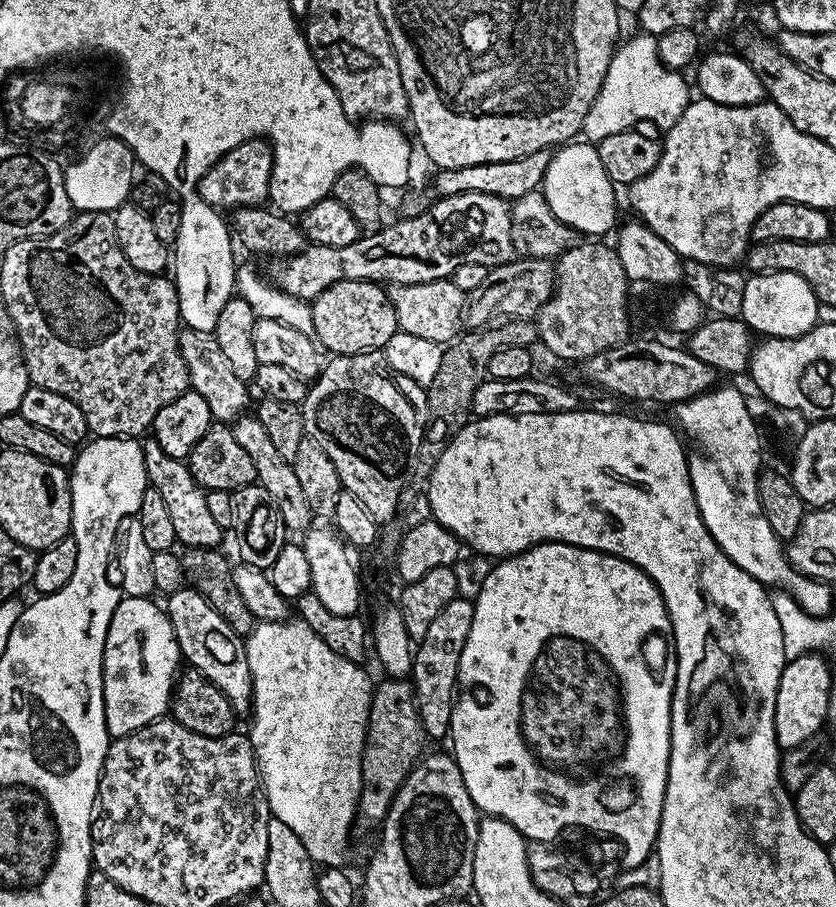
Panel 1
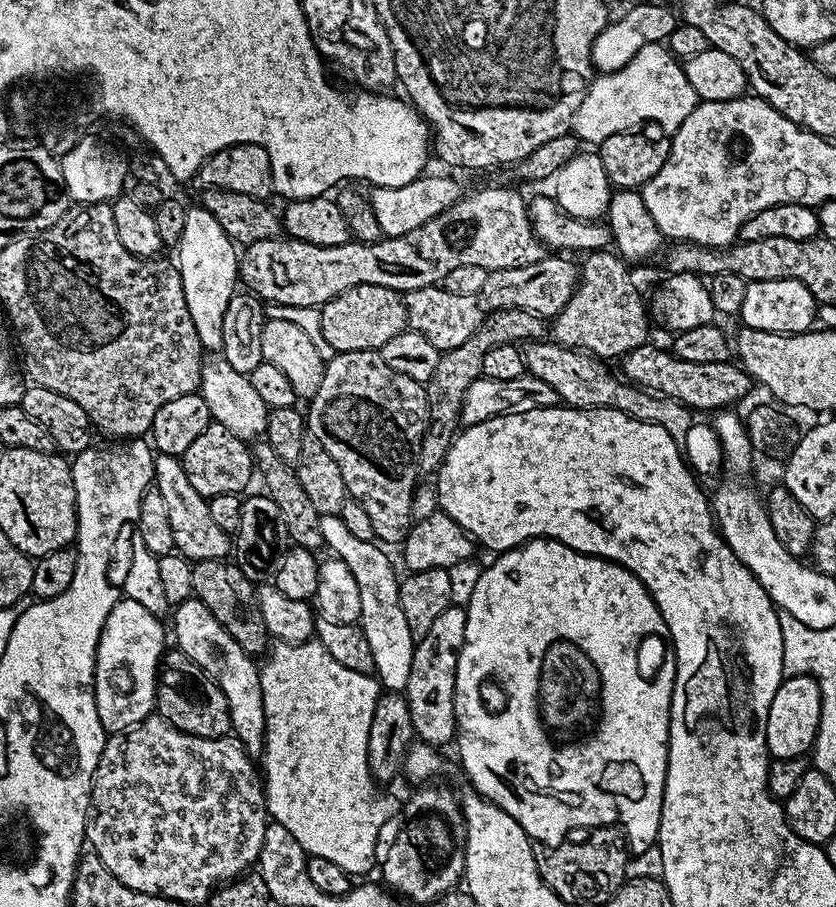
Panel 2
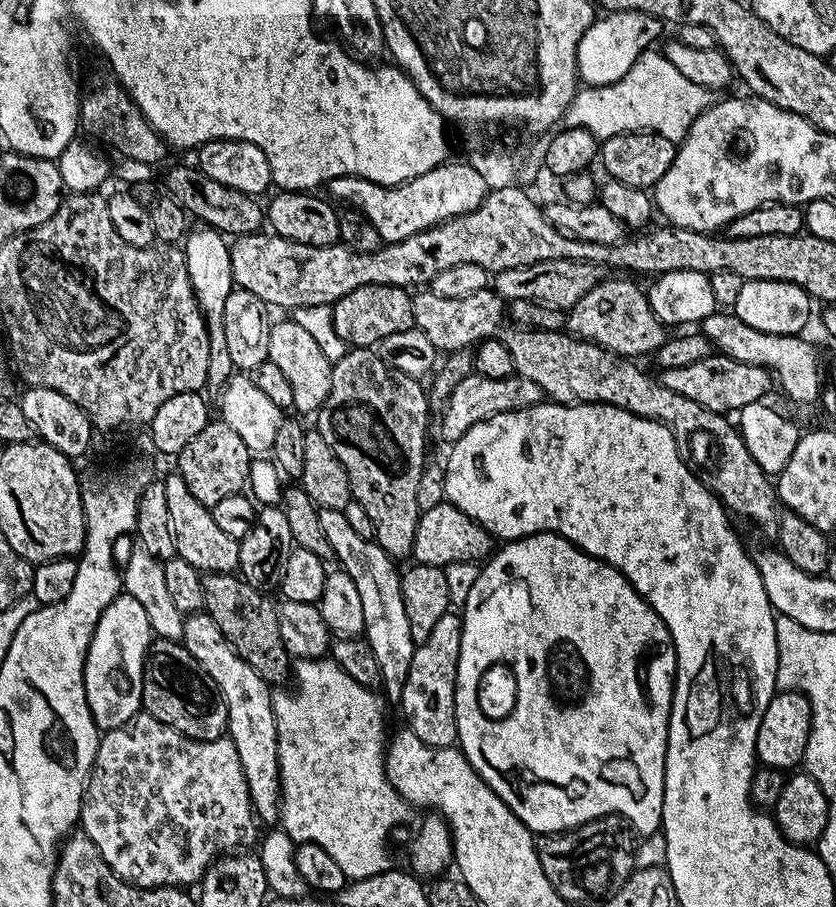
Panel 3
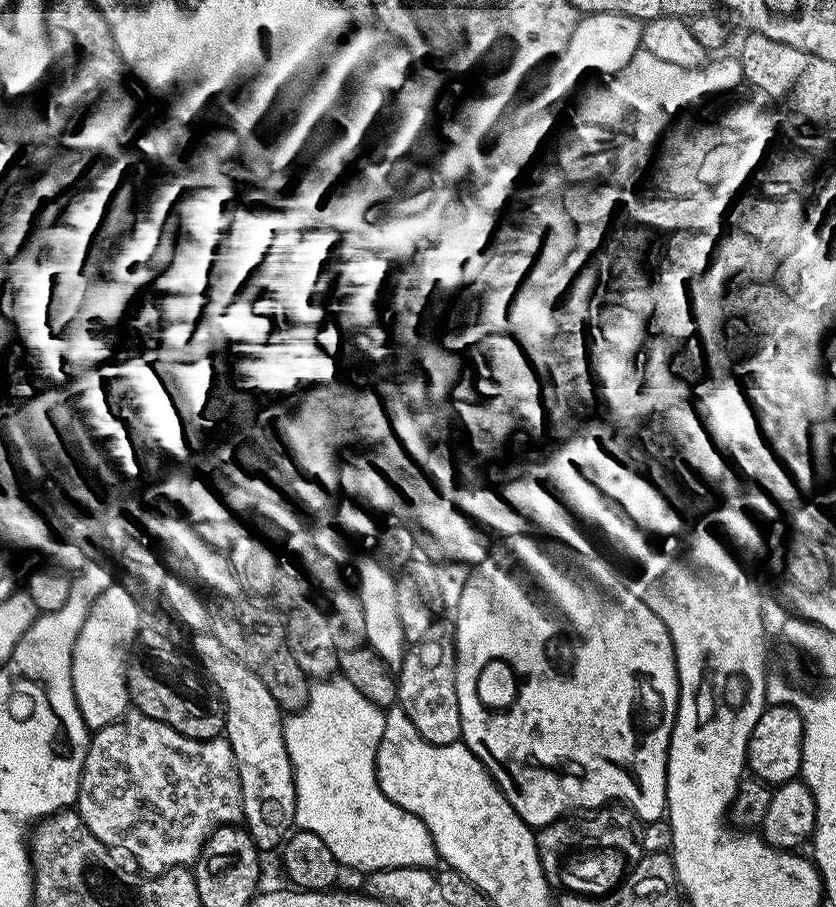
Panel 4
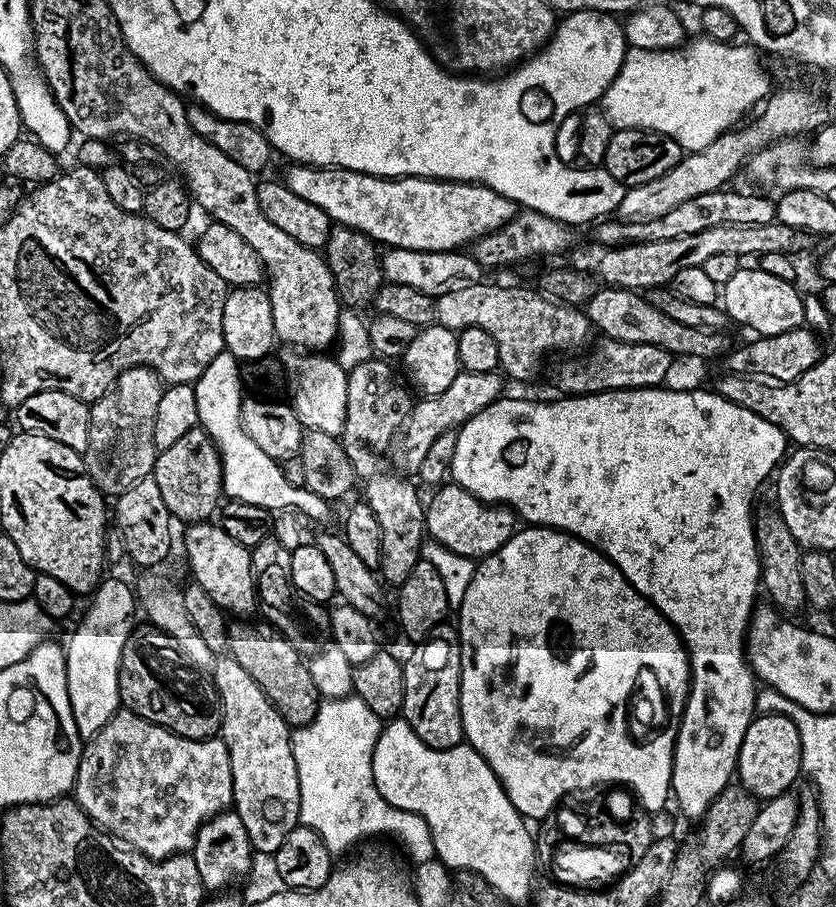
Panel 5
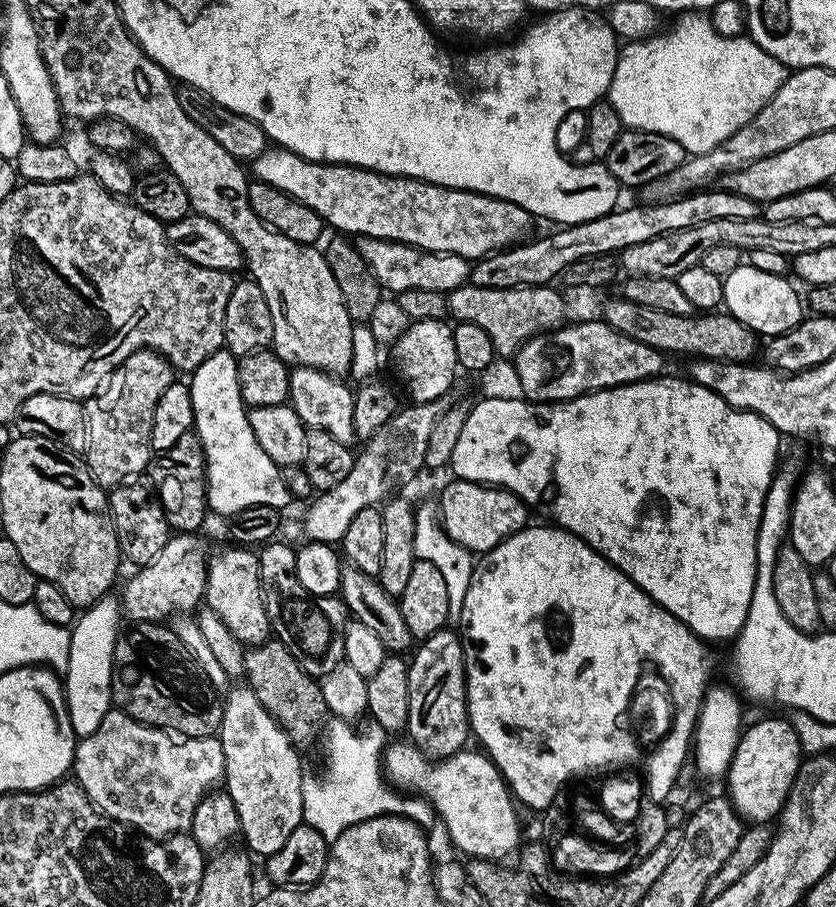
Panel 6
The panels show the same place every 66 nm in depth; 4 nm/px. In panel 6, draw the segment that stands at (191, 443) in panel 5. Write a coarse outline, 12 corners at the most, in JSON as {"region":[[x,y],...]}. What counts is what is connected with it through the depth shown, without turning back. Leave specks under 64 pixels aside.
{"region":[[195,431],[150,465],[169,529],[196,534],[209,515]]}

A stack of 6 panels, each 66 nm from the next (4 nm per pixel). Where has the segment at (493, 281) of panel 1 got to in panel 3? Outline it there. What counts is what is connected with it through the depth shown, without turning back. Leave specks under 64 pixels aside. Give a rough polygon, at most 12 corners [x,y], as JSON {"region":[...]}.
{"region":[[585,260],[495,273],[505,302],[570,310],[605,278]]}

